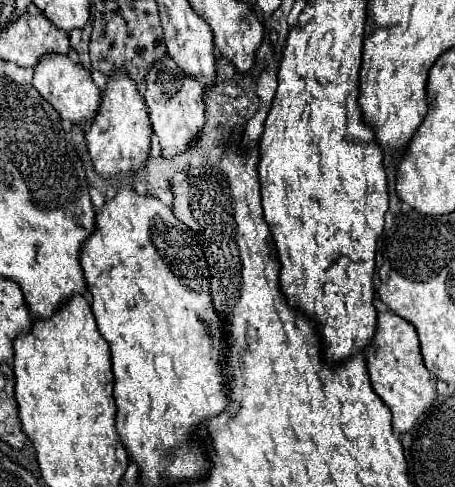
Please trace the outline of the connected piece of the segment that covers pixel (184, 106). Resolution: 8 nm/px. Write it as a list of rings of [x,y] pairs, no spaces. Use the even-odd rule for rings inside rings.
[[[163,57],[161,61],[153,63],[149,67],[145,83],[147,83],[145,103],[149,107],[149,119],[155,135],[159,137],[161,151],[165,155],[177,155],[195,141],[201,127],[205,125],[203,87],[199,85],[197,79],[185,77],[185,73],[177,69],[177,63],[171,57]]]

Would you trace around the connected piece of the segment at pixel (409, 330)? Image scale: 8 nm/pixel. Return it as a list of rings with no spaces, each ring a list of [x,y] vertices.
[[[391,311],[377,313],[377,331],[367,345],[365,357],[373,391],[393,413],[393,429],[407,433],[437,397],[437,377],[423,363],[415,327]]]

